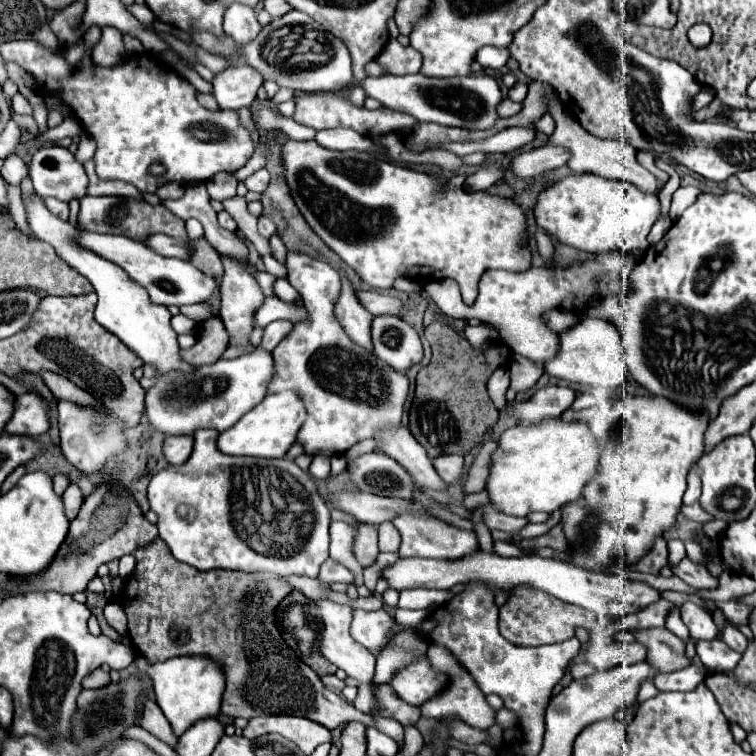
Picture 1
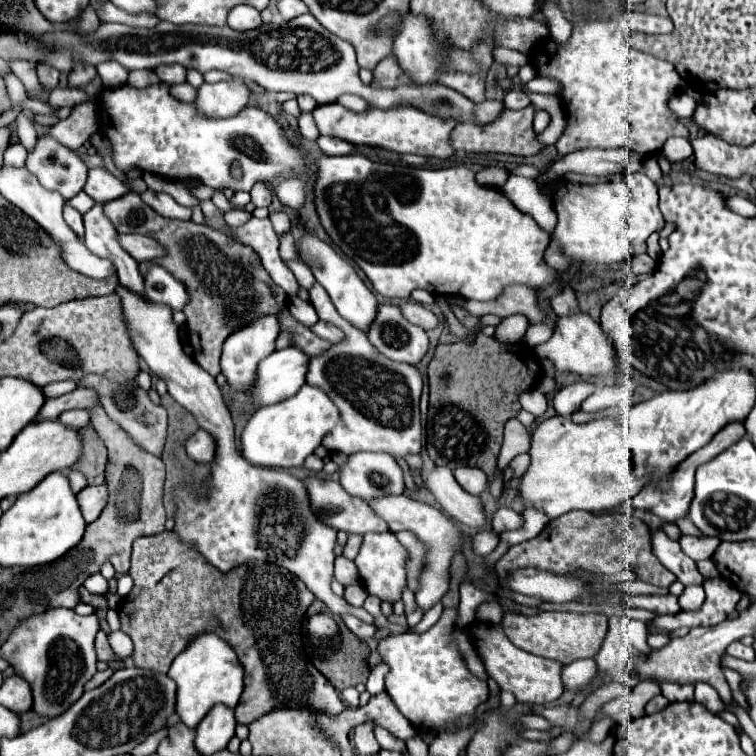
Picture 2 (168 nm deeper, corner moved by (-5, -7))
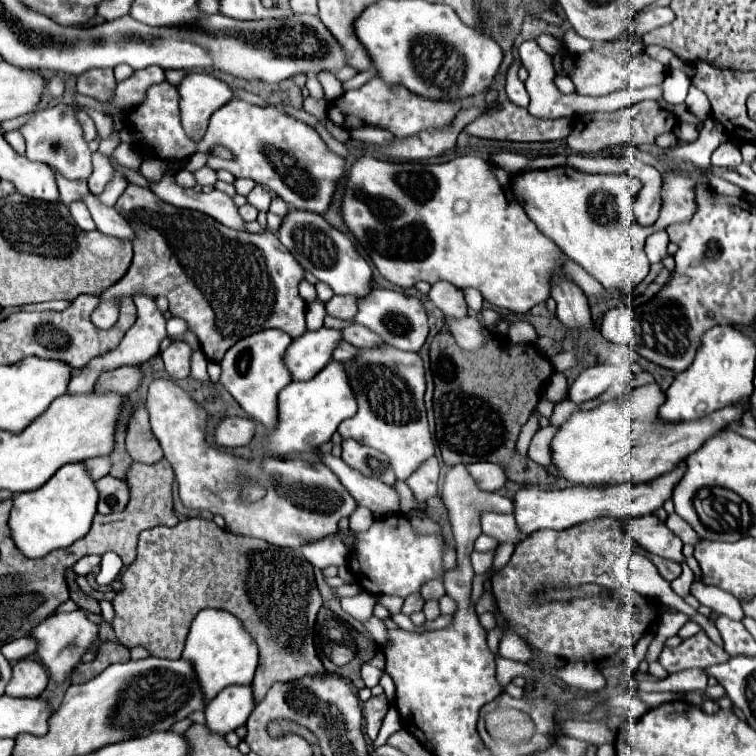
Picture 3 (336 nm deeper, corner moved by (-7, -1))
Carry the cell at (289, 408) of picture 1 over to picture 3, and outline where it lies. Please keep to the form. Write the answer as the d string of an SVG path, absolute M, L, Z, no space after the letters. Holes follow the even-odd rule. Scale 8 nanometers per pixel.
M330 361L316 377L308 381L292 381L284 391L280 391L280 419L276 431L268 431L264 445L272 455L302 453L320 447L330 441L338 425L356 415L358 403L350 387L346 365L342 361Z

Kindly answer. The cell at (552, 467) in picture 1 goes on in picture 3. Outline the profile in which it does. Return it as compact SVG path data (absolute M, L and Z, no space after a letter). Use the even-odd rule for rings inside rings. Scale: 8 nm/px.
M650 383L650 385L642 385L642 387L634 389L634 393L630 393L624 401L608 401L596 409L574 413L570 417L570 421L566 421L560 427L560 431L556 433L556 437L552 439L552 459L554 459L554 465L558 467L560 475L566 477L568 481L574 481L574 483L598 485L598 487L604 483L606 485L648 483L656 477L662 477L662 475L674 471L676 465L684 459L684 455L688 455L688 451L696 451L696 447L700 447L700 443L704 443L704 439L726 429L730 423L740 421L744 411L752 411L752 405L744 407L744 403L742 403L742 405L724 407L704 419L698 419L698 421L670 423L666 419L660 419L660 415L658 415L658 409L664 401L666 401L666 395L660 389L660 385Z

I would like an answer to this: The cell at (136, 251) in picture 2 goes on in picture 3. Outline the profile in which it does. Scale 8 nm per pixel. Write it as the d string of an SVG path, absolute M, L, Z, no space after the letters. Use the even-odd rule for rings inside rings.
M92 193L84 195L82 201L86 203L86 207L92 213L92 219L96 223L96 227L106 233L106 235L114 235L114 237L124 237L124 239L134 239L134 231L132 227L124 221L124 217L114 209L114 207L106 207L104 203L100 203L100 199Z

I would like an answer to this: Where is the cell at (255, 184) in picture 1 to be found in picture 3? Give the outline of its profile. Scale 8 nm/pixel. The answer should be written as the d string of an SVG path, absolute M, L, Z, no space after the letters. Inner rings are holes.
M256 185L252 191L250 191L250 195L248 195L248 203L250 205L254 205L258 211L268 211L268 207L270 207L270 191L266 189L266 187L262 187L262 185Z

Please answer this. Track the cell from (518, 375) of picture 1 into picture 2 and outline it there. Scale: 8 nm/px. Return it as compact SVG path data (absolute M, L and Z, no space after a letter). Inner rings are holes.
M534 387L530 391L520 393L520 405L522 409L526 409L528 413L532 413L534 417L540 417L546 411L546 397Z

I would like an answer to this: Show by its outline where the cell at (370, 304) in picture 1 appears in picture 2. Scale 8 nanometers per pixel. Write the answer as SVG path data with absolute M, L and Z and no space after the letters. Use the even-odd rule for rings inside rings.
M406 301L406 303L398 303L398 309L402 311L404 319L408 319L412 325L418 325L422 329L434 329L438 325L438 317L428 311L424 305L416 303L416 301Z

